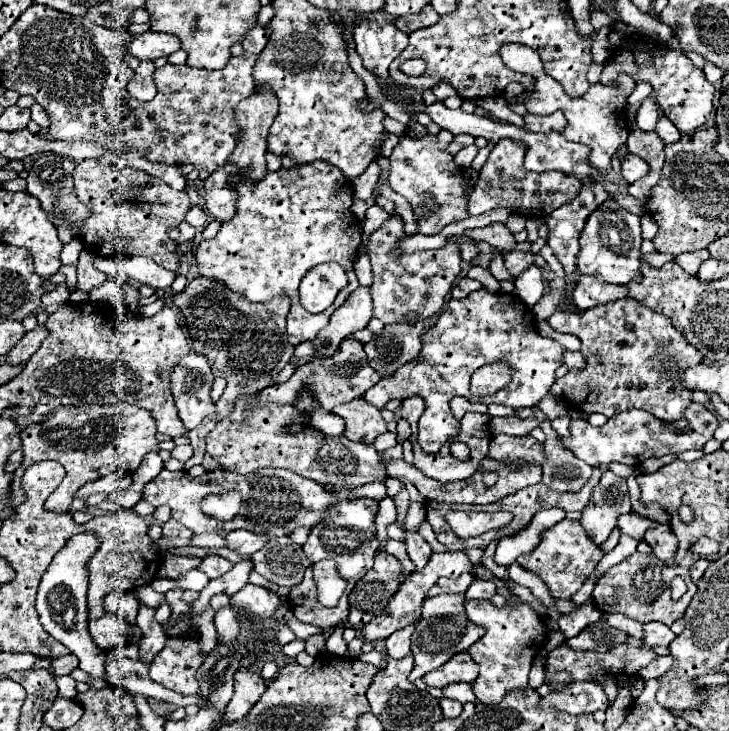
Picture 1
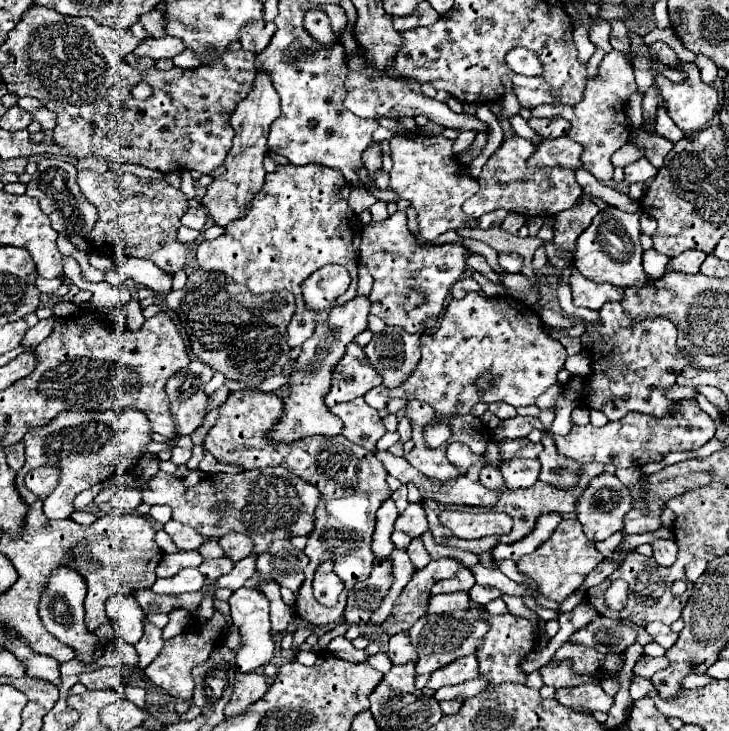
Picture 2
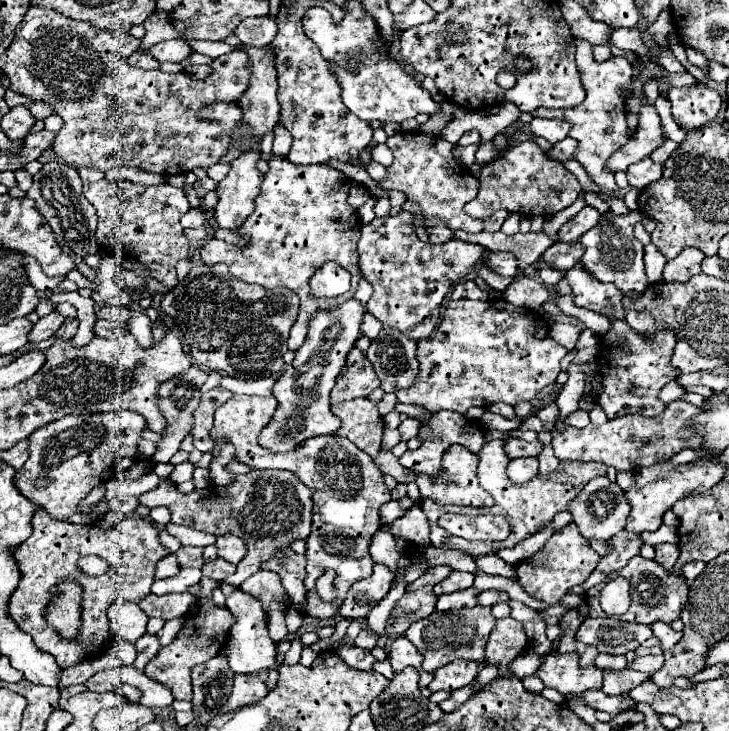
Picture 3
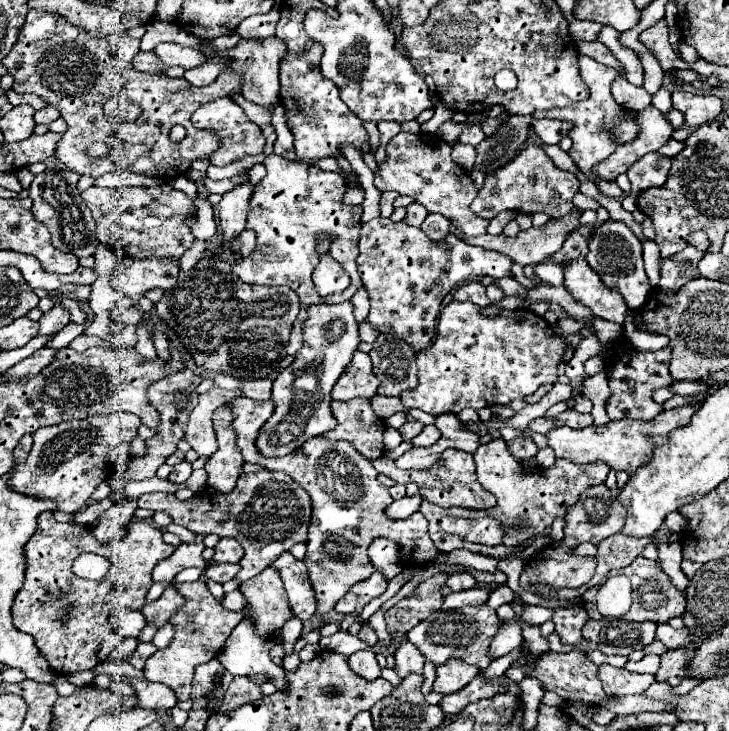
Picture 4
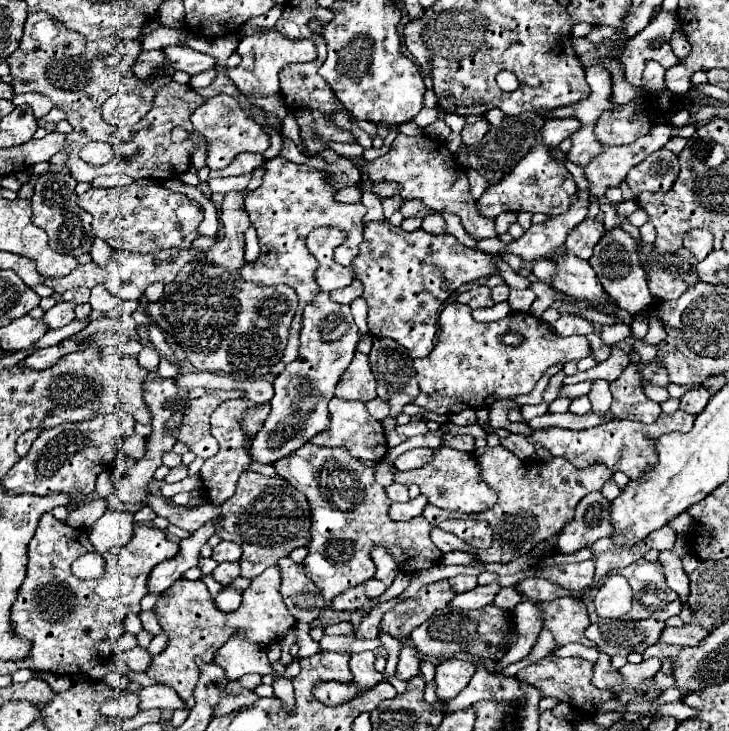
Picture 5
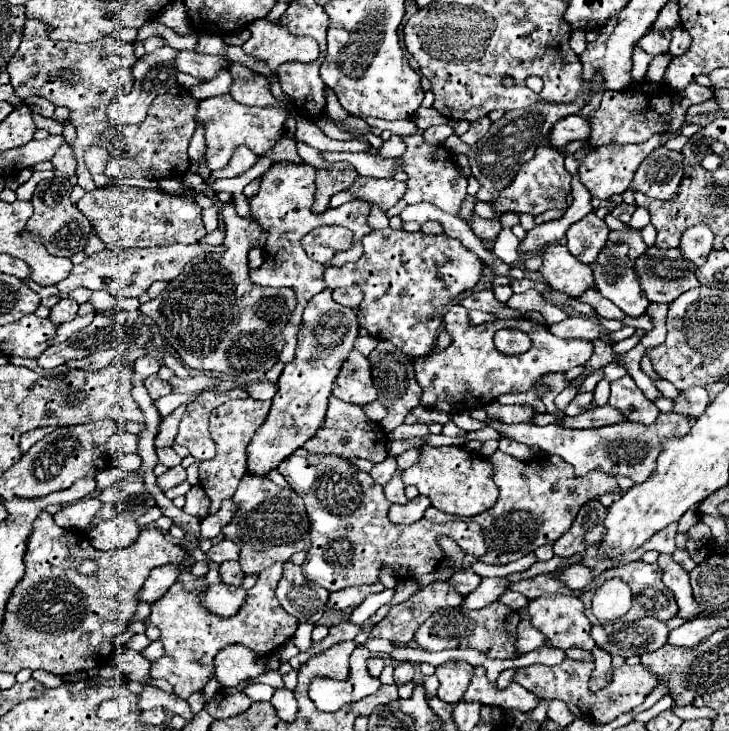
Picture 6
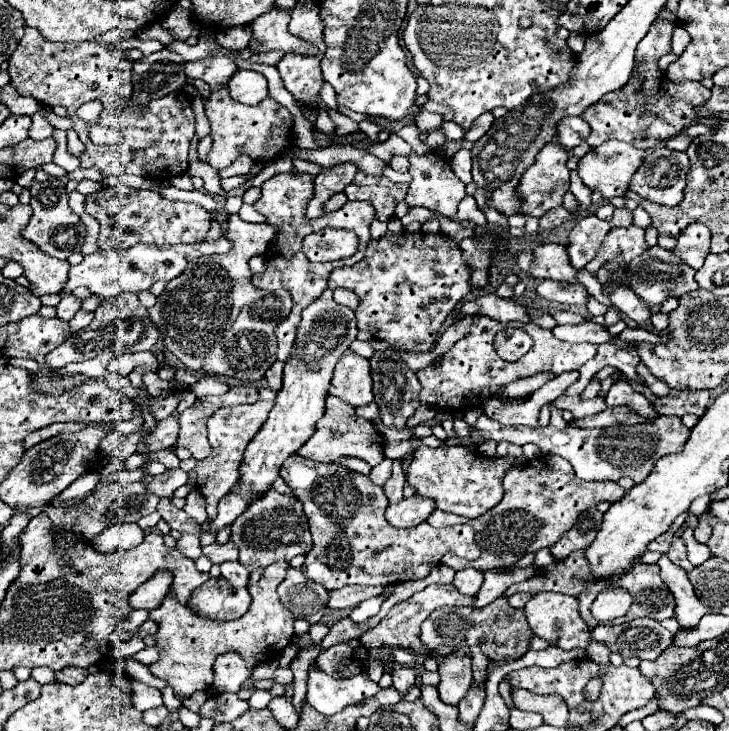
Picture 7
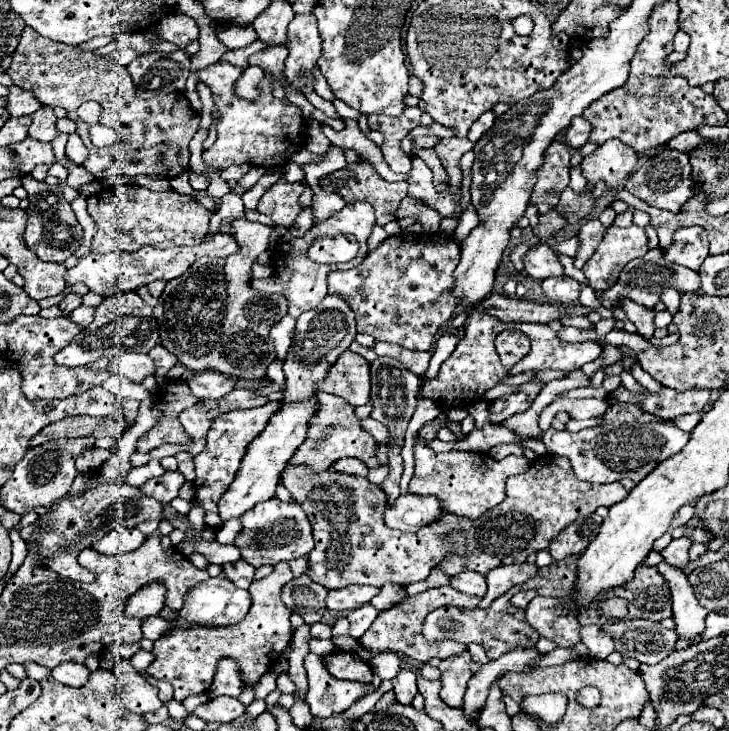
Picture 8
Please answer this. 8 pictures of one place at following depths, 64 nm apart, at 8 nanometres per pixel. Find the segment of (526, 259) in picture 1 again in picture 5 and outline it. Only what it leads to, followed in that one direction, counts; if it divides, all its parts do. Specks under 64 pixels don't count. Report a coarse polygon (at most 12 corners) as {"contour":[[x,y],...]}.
{"contour":[[368,222],[352,272],[372,336],[428,356],[462,284],[496,258]]}

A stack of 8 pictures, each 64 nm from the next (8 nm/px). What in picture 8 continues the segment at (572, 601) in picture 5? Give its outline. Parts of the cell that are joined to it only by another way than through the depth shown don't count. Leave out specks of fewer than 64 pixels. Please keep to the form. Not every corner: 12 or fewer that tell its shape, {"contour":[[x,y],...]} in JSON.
{"contour":[[538,596],[528,624],[560,648],[580,644],[576,612],[556,614],[568,598]]}

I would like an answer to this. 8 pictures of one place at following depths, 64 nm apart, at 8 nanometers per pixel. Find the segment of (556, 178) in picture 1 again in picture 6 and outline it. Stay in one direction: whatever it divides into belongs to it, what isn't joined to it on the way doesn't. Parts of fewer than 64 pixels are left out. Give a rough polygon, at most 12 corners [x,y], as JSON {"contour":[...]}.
{"contour":[[538,146],[488,202],[496,214],[568,208],[564,154]]}

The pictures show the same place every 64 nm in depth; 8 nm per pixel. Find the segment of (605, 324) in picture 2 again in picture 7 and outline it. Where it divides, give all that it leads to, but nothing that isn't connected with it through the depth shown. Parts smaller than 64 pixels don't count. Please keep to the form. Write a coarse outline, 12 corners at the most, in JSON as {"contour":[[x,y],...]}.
{"contour":[[616,380],[604,402],[628,406],[648,422],[654,404],[628,380]]}

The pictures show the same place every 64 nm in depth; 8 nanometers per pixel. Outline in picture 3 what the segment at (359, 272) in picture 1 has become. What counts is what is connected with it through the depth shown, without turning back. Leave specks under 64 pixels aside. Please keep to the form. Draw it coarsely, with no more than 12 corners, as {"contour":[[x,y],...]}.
{"contour":[[360,280],[354,298],[366,304],[372,296],[372,284]]}

